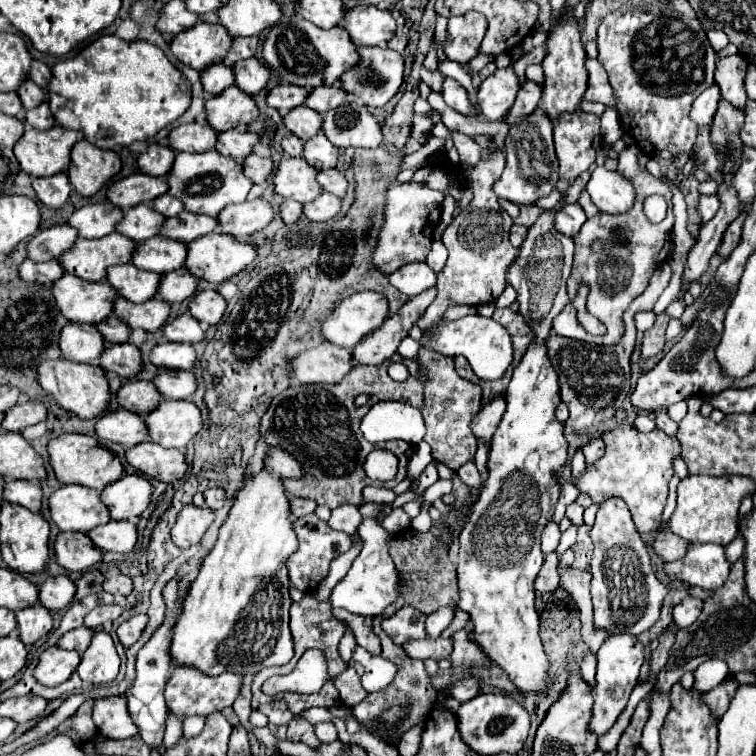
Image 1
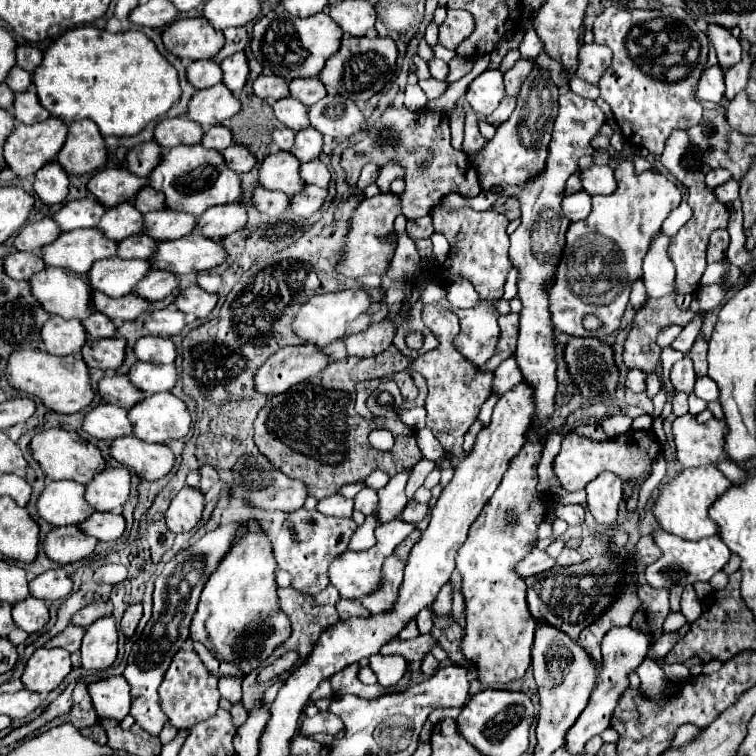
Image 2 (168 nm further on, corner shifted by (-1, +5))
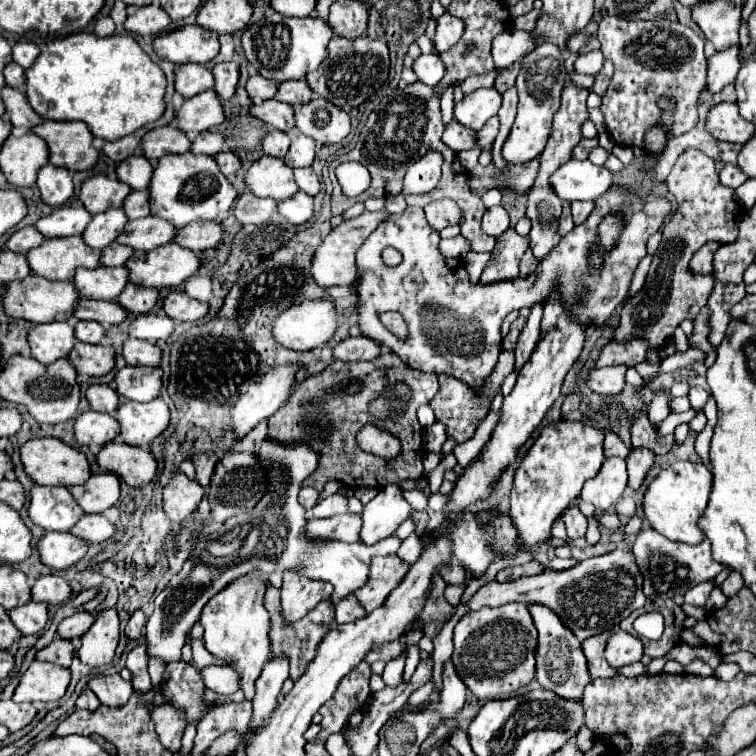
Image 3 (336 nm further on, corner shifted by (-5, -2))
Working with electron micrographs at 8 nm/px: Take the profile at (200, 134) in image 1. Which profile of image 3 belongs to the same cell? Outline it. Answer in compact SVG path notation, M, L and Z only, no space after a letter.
M173 126L153 128L141 140L143 156L147 156L149 160L159 160L165 154L185 154L189 152L189 148L191 140Z

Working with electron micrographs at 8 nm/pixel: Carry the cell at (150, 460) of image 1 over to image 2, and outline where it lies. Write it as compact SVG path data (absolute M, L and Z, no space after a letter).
M135 435L115 439L111 443L111 455L131 469L131 473L147 481L165 477L175 465L175 455L165 443L147 443Z

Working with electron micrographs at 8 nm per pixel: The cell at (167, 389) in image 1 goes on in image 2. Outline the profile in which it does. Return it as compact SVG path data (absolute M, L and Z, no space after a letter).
M137 363L129 371L131 381L135 387L145 391L147 395L159 393L159 391L171 391L179 379L175 365L155 365L155 363Z

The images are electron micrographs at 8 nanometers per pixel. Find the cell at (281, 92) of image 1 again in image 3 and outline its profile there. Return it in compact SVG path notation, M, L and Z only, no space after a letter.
M255 74L255 76L249 76L245 90L247 90L247 94L249 94L249 98L251 98L253 102L259 102L259 100L275 98L277 86L279 86L279 84L275 84L273 80L267 80L267 78Z

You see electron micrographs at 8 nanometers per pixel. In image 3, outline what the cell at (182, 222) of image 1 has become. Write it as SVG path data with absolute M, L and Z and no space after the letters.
M147 216L125 224L125 230L117 236L119 244L125 244L133 250L155 250L173 240L175 228L157 216Z

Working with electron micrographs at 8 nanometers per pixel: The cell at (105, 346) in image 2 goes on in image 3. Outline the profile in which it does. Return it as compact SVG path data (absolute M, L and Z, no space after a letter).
M77 342L69 352L67 360L75 366L77 374L103 376L115 366L115 352L113 346L91 346Z

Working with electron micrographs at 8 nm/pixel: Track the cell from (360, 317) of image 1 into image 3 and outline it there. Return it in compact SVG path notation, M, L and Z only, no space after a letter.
M303 300L273 318L273 338L289 350L307 352L335 334L335 306L323 300Z

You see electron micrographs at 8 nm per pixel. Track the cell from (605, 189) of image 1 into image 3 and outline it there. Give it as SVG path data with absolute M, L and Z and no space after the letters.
M569 160L551 174L551 188L563 202L597 200L611 188L611 172L589 160Z

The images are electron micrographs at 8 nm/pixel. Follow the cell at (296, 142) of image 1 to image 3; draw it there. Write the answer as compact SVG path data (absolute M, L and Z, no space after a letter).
M269 130L265 134L265 138L261 140L261 148L267 156L277 156L277 158L283 158L283 154L287 154L287 148L289 148L291 140L285 132L279 132L279 130Z

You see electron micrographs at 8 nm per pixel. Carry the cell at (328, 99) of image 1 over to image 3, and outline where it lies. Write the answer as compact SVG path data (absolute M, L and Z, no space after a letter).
M287 80L287 82L279 84L275 98L281 102L287 102L291 106L299 106L299 104L305 104L307 100L311 100L311 88L305 80Z

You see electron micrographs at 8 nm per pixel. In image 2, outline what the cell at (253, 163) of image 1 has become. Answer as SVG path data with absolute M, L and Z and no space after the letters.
M231 145L231 147L227 147L223 151L223 157L225 157L227 165L231 165L231 169L235 169L237 173L247 173L257 163L255 155L247 147L243 147L243 145Z

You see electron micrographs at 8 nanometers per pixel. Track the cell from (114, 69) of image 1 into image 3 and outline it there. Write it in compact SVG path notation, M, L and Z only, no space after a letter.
M77 32L49 40L45 50L37 56L35 64L25 72L25 96L31 108L45 120L81 120L93 132L93 136L103 140L119 140L137 128L155 122L163 110L165 74L163 70L143 52L143 48L127 34L99 38L93 32Z

